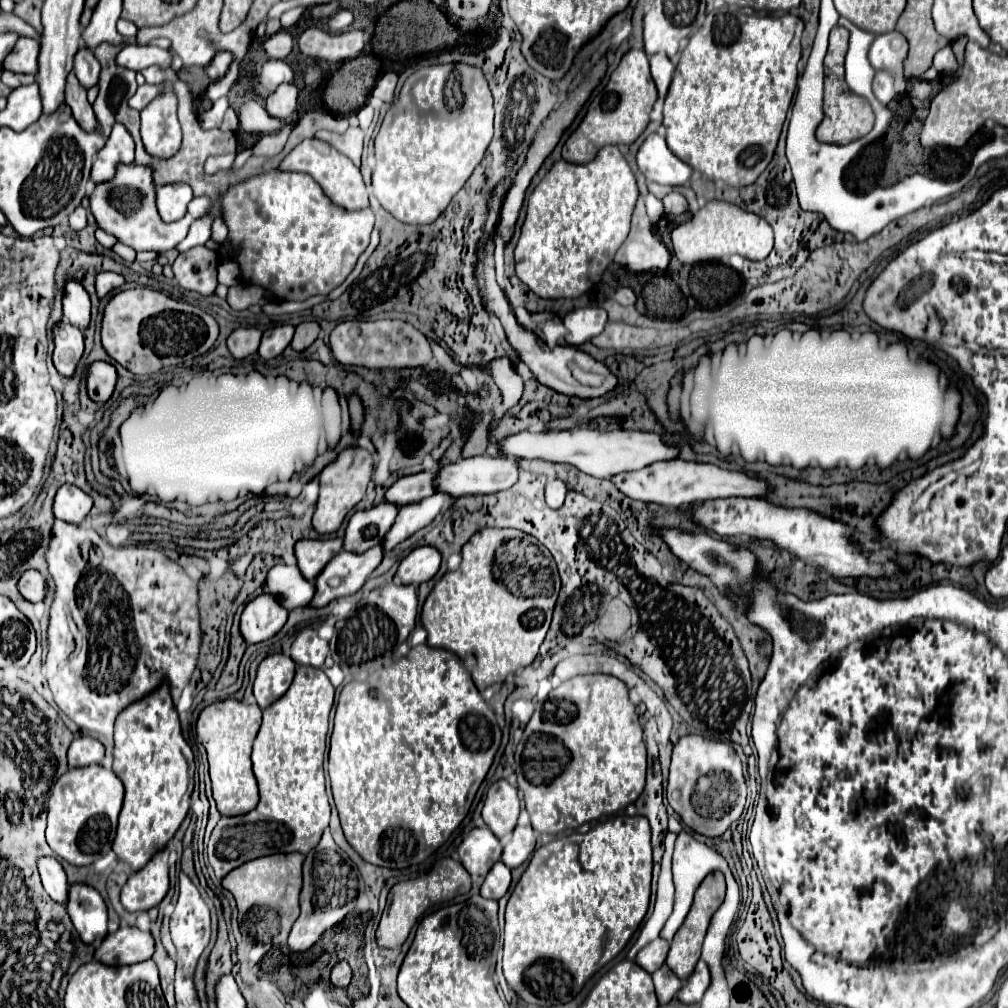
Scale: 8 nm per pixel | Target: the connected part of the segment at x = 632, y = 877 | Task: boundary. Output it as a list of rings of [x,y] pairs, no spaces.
[[[620,810],[612,812],[612,814],[604,814],[596,820],[584,822],[584,824],[576,824],[574,834],[562,838],[562,834],[554,836],[552,842],[548,842],[548,846],[542,846],[534,852],[528,868],[524,870],[522,878],[518,880],[514,892],[508,898],[505,910],[505,926],[504,926],[504,978],[510,984],[510,988],[528,1004],[536,1004],[536,1006],[556,1006],[556,1004],[566,1004],[570,1002],[588,982],[588,978],[592,974],[596,974],[602,966],[606,966],[632,938],[634,930],[638,928],[638,924],[644,920],[646,910],[648,910],[648,900],[650,900],[650,878],[652,878],[652,846],[650,846],[650,824],[646,818],[642,816],[634,816],[628,818],[624,814],[620,814]]]

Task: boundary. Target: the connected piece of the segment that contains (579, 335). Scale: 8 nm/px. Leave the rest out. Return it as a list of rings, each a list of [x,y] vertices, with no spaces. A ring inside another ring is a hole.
[[[574,308],[564,316],[566,326],[566,342],[572,346],[580,346],[586,340],[598,336],[606,326],[606,310],[604,308]]]

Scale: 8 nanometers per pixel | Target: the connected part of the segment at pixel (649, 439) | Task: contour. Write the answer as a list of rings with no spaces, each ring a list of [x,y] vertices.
[[[578,428],[578,432],[552,430],[552,432],[530,432],[522,430],[518,434],[502,440],[502,450],[508,456],[522,458],[544,458],[550,462],[566,462],[590,474],[594,478],[610,478],[622,472],[632,472],[646,468],[660,460],[674,460],[680,454],[678,446],[664,442],[660,434],[642,430],[616,430],[616,432],[592,432],[592,428]]]

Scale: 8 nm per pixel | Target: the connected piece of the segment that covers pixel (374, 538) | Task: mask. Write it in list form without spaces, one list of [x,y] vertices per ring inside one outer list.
[[[384,502],[374,508],[356,512],[348,520],[342,550],[362,554],[368,548],[376,546],[384,538],[388,528],[394,524],[396,512],[398,508],[392,508],[392,504],[384,504]]]

